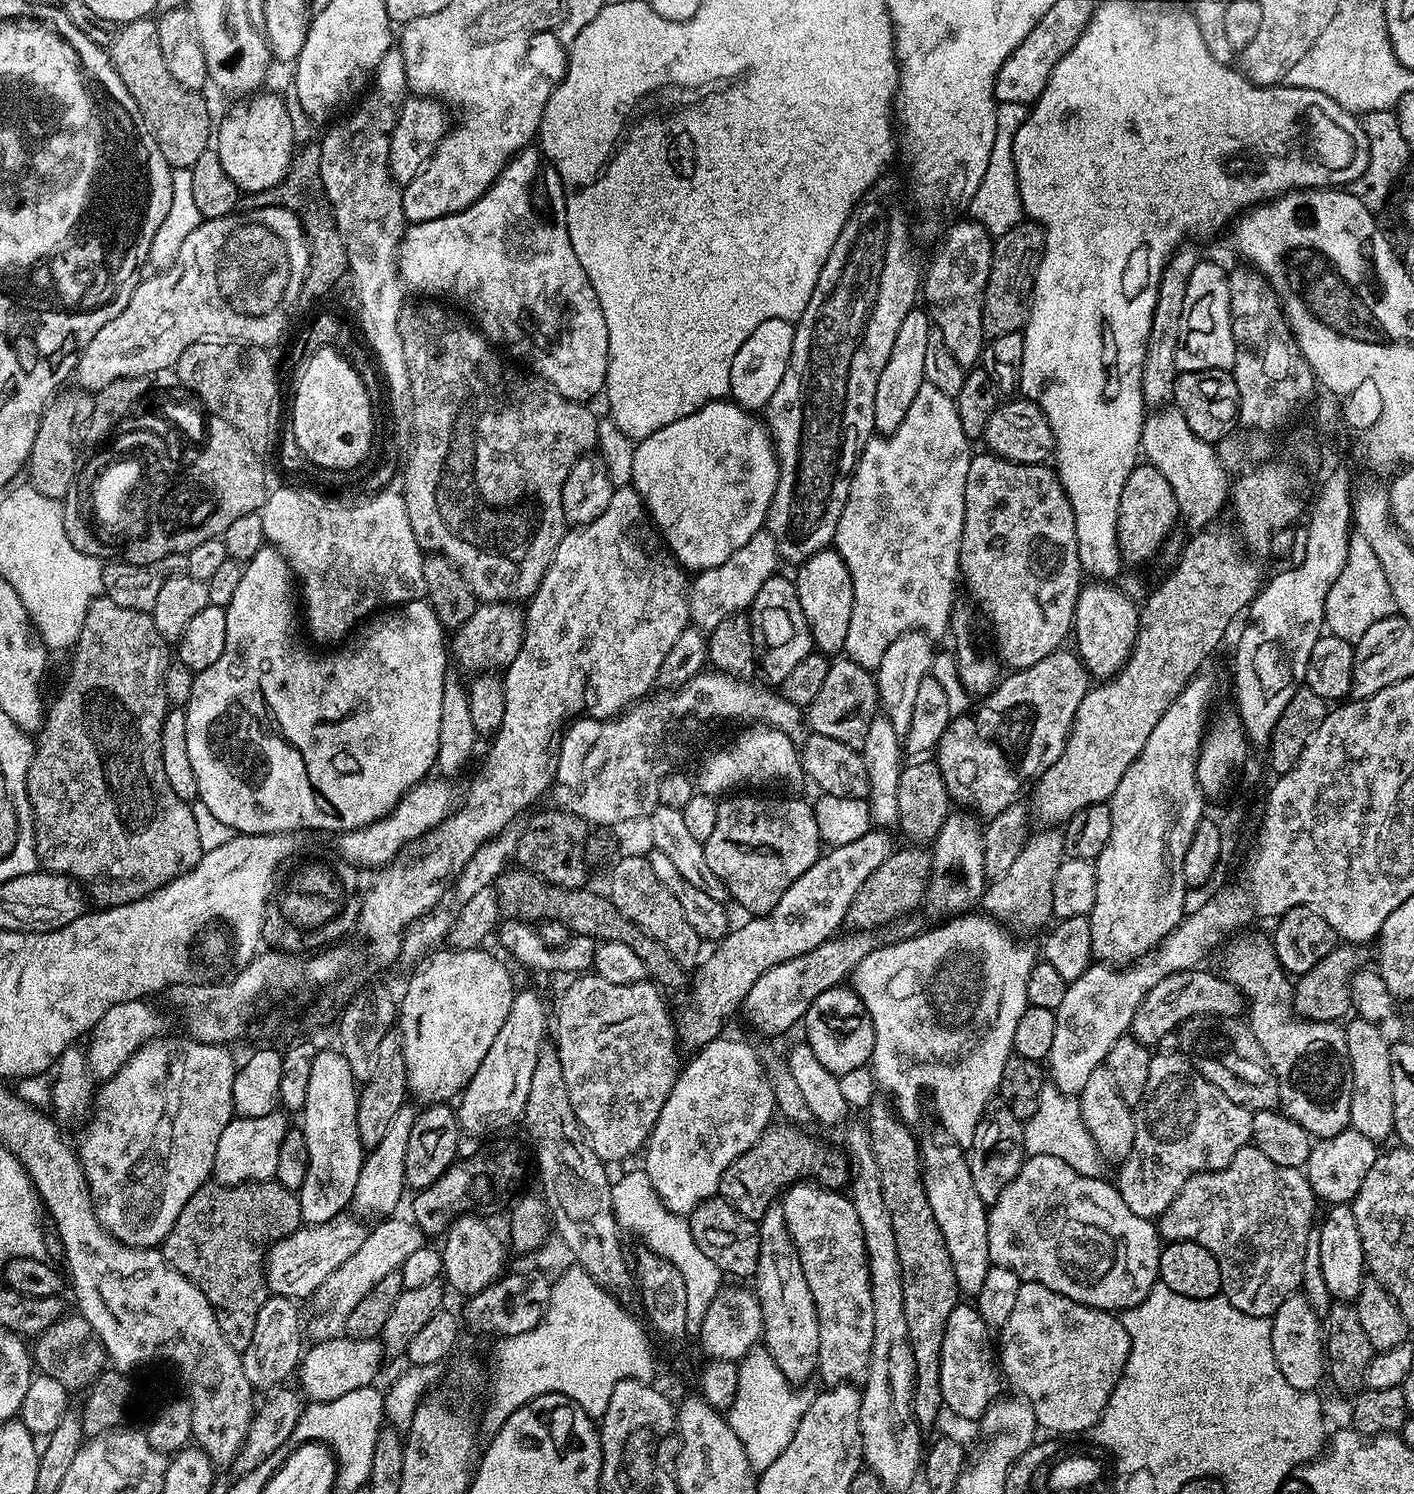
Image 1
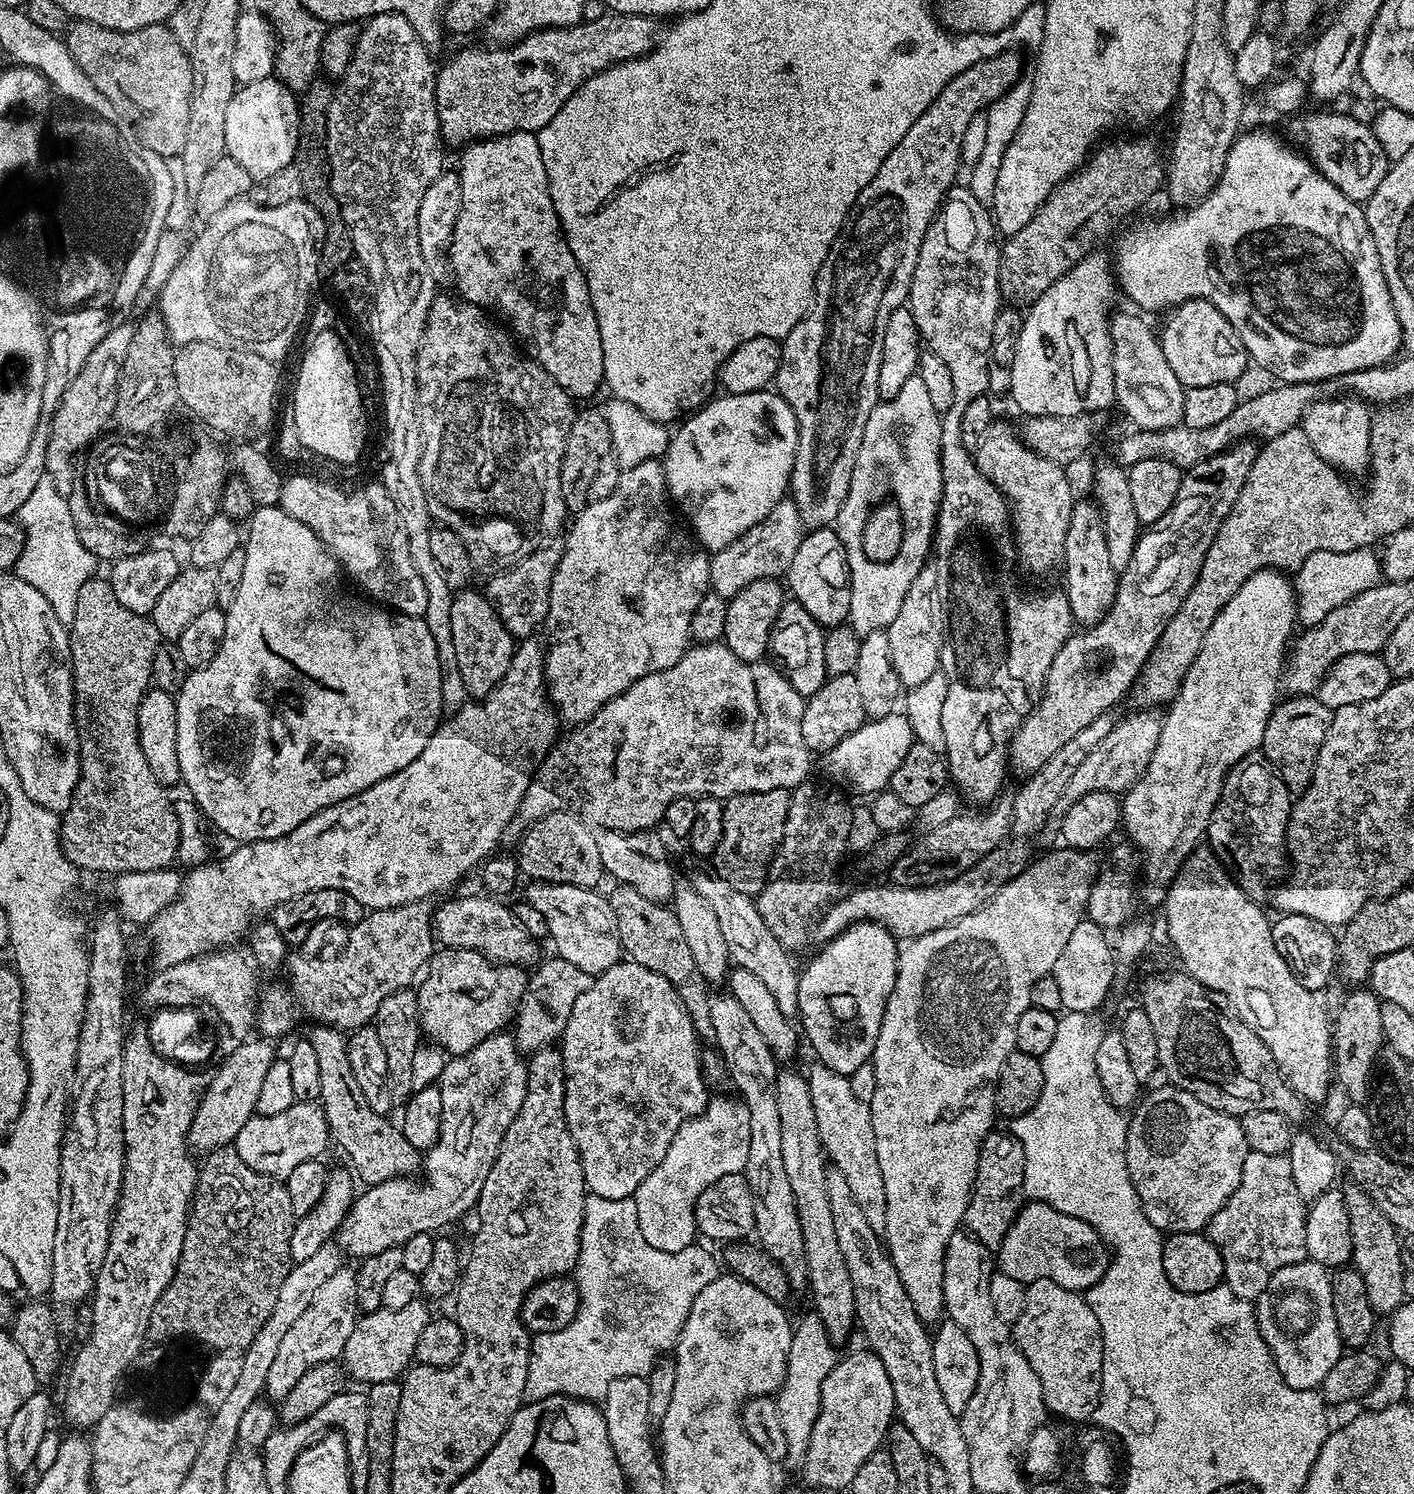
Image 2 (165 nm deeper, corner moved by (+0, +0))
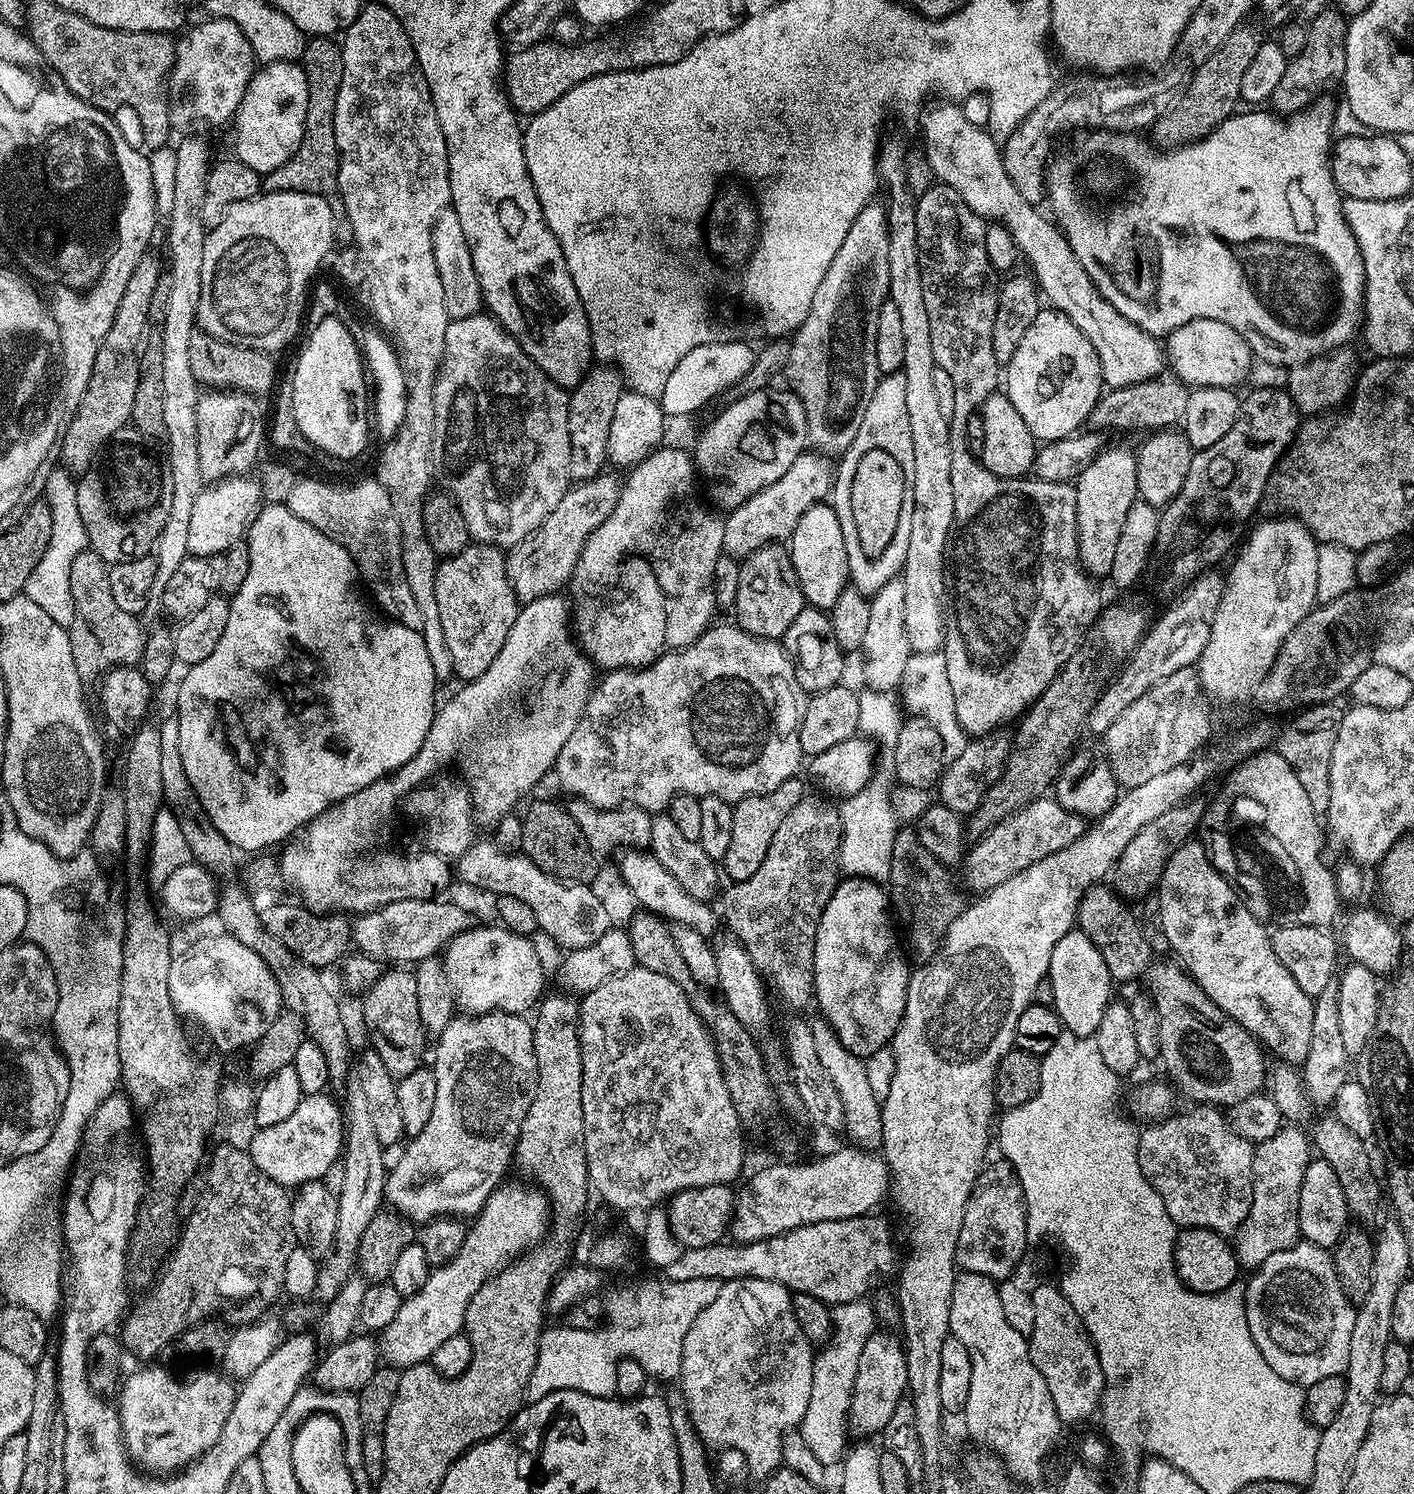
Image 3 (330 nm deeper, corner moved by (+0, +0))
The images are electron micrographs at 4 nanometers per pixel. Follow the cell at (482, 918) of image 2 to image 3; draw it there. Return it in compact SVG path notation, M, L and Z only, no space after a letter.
M440 898L399 900L375 908L373 912L357 915L352 924L351 943L374 960L392 960L388 962L396 966L412 966L419 961L433 959L455 936L473 924L471 914L460 904L443 904Z

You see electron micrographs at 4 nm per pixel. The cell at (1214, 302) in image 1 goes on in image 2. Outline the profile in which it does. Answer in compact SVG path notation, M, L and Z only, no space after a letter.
M1187 300L1171 313L1159 333L1162 354L1170 362L1170 370L1185 388L1232 384L1250 368L1250 357L1242 338L1230 322L1208 300Z

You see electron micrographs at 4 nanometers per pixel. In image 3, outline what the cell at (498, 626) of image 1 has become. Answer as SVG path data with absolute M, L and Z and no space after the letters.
M601 474L573 483L568 492L562 494L562 502L558 502L558 506L554 506L554 510L542 518L538 530L507 549L506 574L510 578L510 586L514 586L517 600L537 600L569 587L574 566L578 566L578 558L582 554L582 546L586 546L586 538L590 538L593 530L610 516L610 510L614 510L618 504L621 481L608 475Z

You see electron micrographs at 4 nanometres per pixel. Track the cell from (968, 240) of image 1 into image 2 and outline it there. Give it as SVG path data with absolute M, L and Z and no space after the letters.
M954 186L948 192L944 203L940 205L940 211L937 212L936 217L932 219L931 226L926 230L926 238L922 238L922 246L918 250L918 262L914 266L912 285L910 286L910 290L908 291L908 299L906 301L906 304L907 307L911 308L912 313L914 314L914 322L918 326L921 341L923 341L923 343L926 345L927 351L938 354L938 358L942 358L942 362L946 362L946 367L950 370L950 379L954 381L954 403L951 404L950 410L946 410L944 413L942 413L940 418L940 465L942 466L942 498L940 499L940 509L938 510L938 514L936 515L936 535L934 537L934 567L936 570L936 585L938 586L938 590L940 591L940 601L944 603L944 615L946 617L946 639L944 642L944 647L940 650L940 668L946 674L946 682L948 683L948 685L946 686L946 702L942 706L942 730L940 731L939 739L941 741L944 740L945 749L943 748L943 751L946 753L948 775L950 777L951 783L954 785L955 791L959 792L961 797L963 797L963 799L967 801L967 803L968 800L970 803L972 803L969 805L987 806L1001 795L1000 787L1002 787L1004 784L1004 772L1006 776L1006 767L1008 765L1008 743L1012 740L1012 735L1018 730L1018 726L1024 721L1024 719L1026 719L1029 714L1033 712L1034 709L1036 709L1036 703L1040 701L1040 697L1044 694L1044 683L1046 682L1046 678L1050 674L1050 662L1054 662L1054 654L1058 654L1058 650L1062 650L1062 646L1066 641L1068 641L1069 636L1073 635L1074 621L1072 619L1072 611L1070 610L1070 606L1068 605L1068 597L1063 591L1057 590L1057 592L1048 592L1045 594L1045 596L1031 596L1030 593L1023 592L1022 589L1016 588L1016 576L1014 573L1012 573L1012 564L1014 568L1014 529L1010 523L1010 509L1008 507L1008 501L1005 500L1004 496L994 486L994 482L990 482L990 478L986 478L986 474L982 474L982 470L978 470L975 455L973 455L973 453L971 452L968 452L966 450L966 446L962 446L962 414L965 412L966 406L970 406L970 402L974 402L974 398L978 398L979 396L985 395L985 393L988 392L988 383L990 382L990 362L988 361L988 359L990 358L990 338L992 335L994 335L994 318L1000 312L1000 309L1002 307L1002 301L1000 299L1001 245L998 243L998 240L996 244L996 231L998 231L998 228L997 225L994 223L993 213L989 211L989 209L988 212L986 209L984 209L984 204L982 201L980 201L983 199L981 199L981 197L977 195L977 193L973 191L971 187L968 187L969 189L960 187L961 186Z

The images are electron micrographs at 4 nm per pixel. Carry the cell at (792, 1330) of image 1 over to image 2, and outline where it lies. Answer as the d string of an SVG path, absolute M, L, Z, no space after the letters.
M727 991L709 995L709 1016L714 1024L715 1047L720 1052L728 1067L728 1075L733 1080L733 1089L742 1097L743 1104L750 1116L750 1152L746 1159L743 1171L744 1177L754 1198L754 1218L756 1226L754 1229L755 1239L759 1247L763 1249L775 1265L779 1265L785 1271L786 1278L792 1290L808 1288L808 1267L806 1266L806 1254L804 1253L804 1239L802 1238L802 1226L798 1222L798 1210L794 1202L794 1190L790 1190L790 1182L786 1179L786 1165L782 1162L782 1125L778 1119L778 1098L776 1097L776 1074L778 1061L772 1055L772 1048L766 1046L766 1038L758 1034L758 1026L746 1010L742 1010L742 1002L734 998Z

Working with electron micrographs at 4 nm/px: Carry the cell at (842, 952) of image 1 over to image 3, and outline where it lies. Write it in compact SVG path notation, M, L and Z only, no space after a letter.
M1041 798L1030 802L1022 810L1018 810L1018 814L1006 818L1001 824L994 826L989 832L985 832L975 841L976 845L973 848L971 845L967 849L966 857L962 862L965 884L963 887L969 893L972 891L976 892L975 894L983 894L994 886L1002 886L1002 882L1006 882L1006 878L1014 878L1014 874L1022 874L1022 870L1026 870L1026 866L1034 866L1034 862L1046 858L1050 854L1058 854L1058 850L1070 846L1070 842L1074 842L1085 831L1085 817L1066 810L1055 798Z

